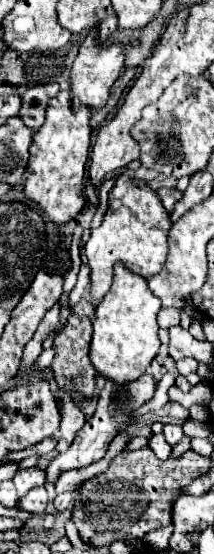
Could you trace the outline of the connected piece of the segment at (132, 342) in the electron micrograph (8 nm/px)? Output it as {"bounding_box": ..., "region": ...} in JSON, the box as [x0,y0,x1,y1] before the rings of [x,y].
{"bounding_box":[90,265,162,385],"region":[[[114,265],[112,287],[96,307],[90,343],[90,361],[100,375],[114,381],[114,385],[124,385],[146,373],[160,347],[156,323],[156,313],[160,307],[162,305],[158,297],[152,295],[148,283],[142,277],[128,273],[124,265]]]}

